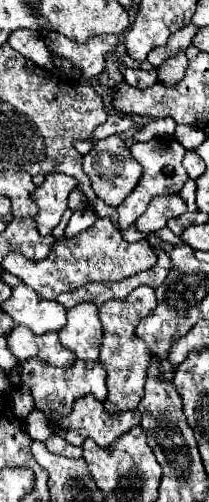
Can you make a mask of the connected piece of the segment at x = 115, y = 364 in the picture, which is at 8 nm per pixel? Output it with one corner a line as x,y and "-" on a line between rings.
140,285
126,299
108,301
98,309
100,321
104,325
104,339
102,339
102,347
100,347
100,363
104,365
104,369
108,373
108,379
106,379
108,399
104,403
106,411
116,413
116,411
134,409
140,403
140,399
144,397
144,377
146,377
146,367
150,363
150,351
144,345
144,341
140,341
134,335
134,329
136,329
138,321
142,317
146,317
154,307
156,307
154,289

